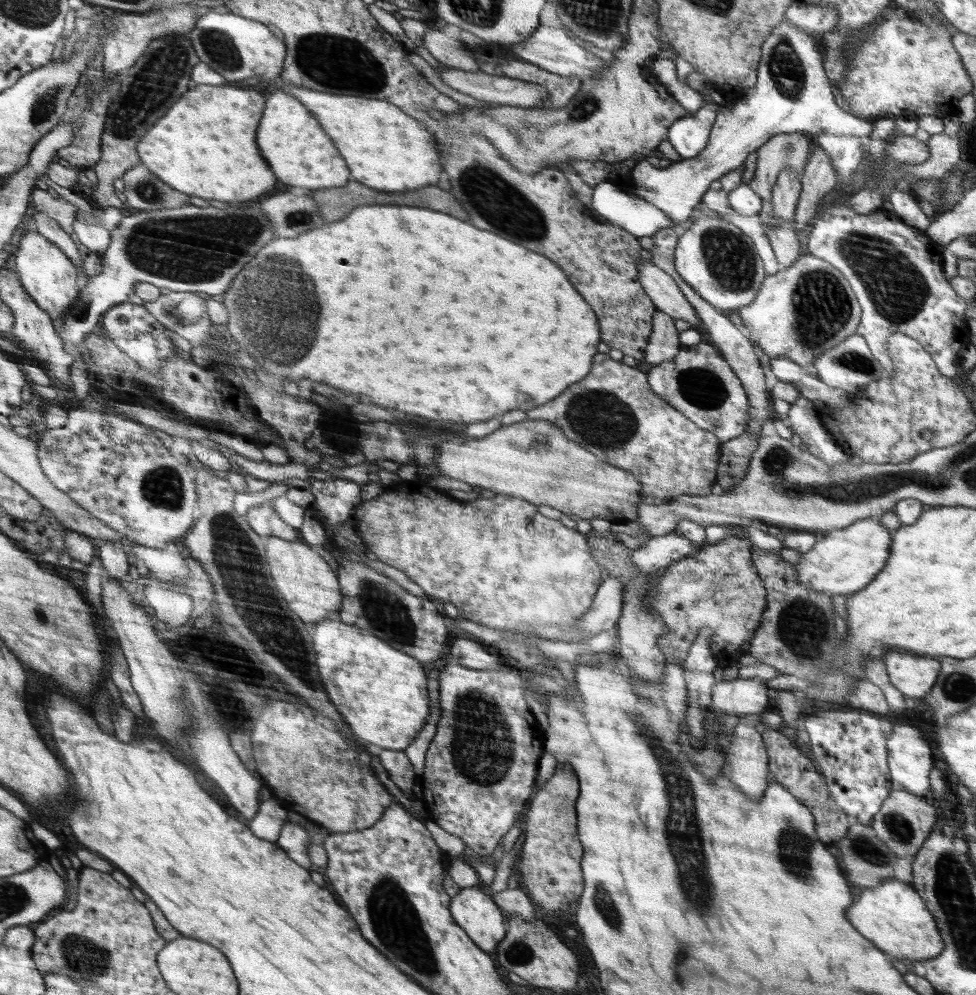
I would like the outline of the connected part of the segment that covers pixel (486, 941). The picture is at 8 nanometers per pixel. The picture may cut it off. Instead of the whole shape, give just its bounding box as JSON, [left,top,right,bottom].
[449,887,505,953]

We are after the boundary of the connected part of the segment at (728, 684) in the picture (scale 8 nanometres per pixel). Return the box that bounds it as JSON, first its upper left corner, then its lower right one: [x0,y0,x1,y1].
[714,677,768,715]

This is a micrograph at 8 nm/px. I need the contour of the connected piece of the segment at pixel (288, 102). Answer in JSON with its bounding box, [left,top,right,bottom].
[258,89,350,191]

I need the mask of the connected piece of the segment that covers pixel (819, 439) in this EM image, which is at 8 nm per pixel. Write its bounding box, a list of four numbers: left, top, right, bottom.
[784,396,848,466]

